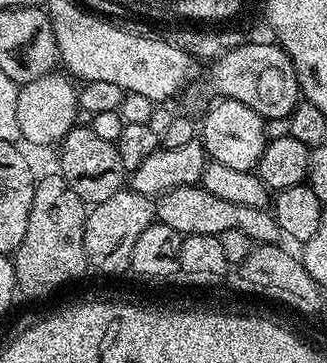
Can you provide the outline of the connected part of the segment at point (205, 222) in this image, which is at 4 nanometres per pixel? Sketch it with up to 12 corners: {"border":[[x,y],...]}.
{"border":[[202,185],[158,196],[158,222],[184,235],[238,229],[278,244],[267,207],[233,205]]}

